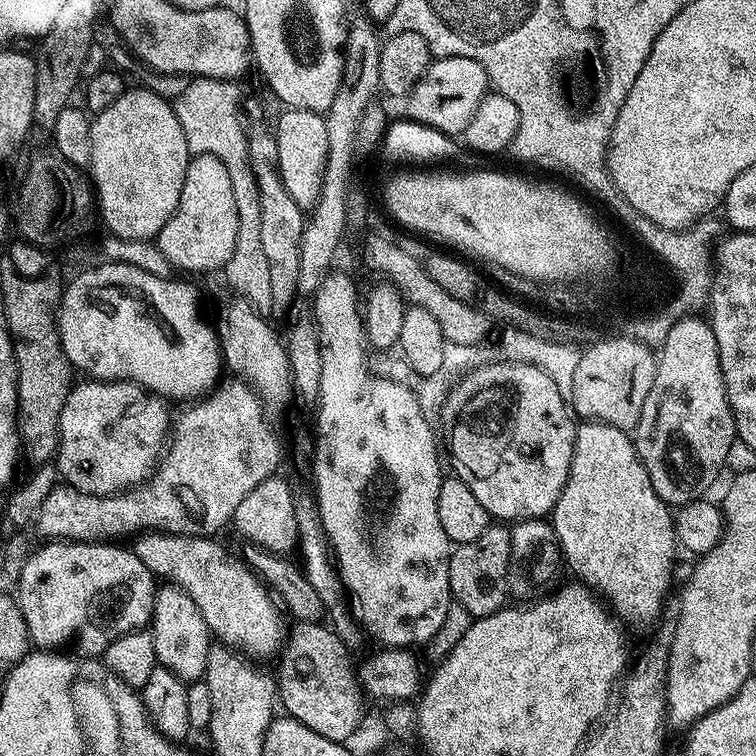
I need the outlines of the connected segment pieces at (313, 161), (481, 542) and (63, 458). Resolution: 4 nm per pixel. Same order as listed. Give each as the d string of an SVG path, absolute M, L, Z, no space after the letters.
M288 108L274 120L274 131L278 142L278 170L290 198L298 206L311 210L318 202L322 190L322 178L326 170L326 154L330 150L330 138L326 138L326 119L321 113Z
M489 523L486 530L482 530L479 538L474 538L474 542L466 542L465 544L455 545L452 549L452 557L450 558L450 590L452 591L452 599L457 605L460 604L469 612L469 617L479 618L481 616L489 616L494 614L499 608L505 607L508 596L508 588L510 589L510 581L508 579L508 571L512 565L512 530L511 527L505 526L503 523Z
M89 379L84 383L88 384L77 383L73 387L72 393L66 398L66 406L62 406L60 447L54 457L54 464L60 467L64 475L63 483L67 487L77 488L79 492L91 496L123 494L145 483L162 459L170 436L168 408L164 405L167 403L130 380Z

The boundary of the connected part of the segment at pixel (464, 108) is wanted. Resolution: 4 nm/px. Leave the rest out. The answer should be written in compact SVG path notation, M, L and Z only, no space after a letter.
M442 56L433 59L428 73L420 80L418 86L408 93L407 115L411 119L436 130L445 132L448 136L459 137L470 126L470 118L474 118L474 110L489 95L490 85L486 70L474 58L461 56Z

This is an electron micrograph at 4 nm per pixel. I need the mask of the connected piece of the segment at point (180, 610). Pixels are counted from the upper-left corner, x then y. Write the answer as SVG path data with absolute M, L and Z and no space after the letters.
M171 582L157 587L150 631L154 638L156 662L159 667L170 670L185 682L204 679L206 658L212 649L214 637L208 631L206 618L202 618L198 606L194 606L194 598L190 598L190 594L186 594Z

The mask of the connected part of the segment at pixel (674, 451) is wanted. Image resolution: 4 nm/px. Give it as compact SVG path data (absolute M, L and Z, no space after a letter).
M696 314L685 316L672 327L670 334L666 334L658 352L654 386L650 386L650 394L646 394L642 418L638 418L634 429L634 443L642 466L658 498L662 498L669 506L689 504L691 500L701 499L707 493L704 491L719 478L732 452L732 443L735 445L738 440L732 407L722 378L718 342L714 338L711 323L707 319L699 320L698 317Z

